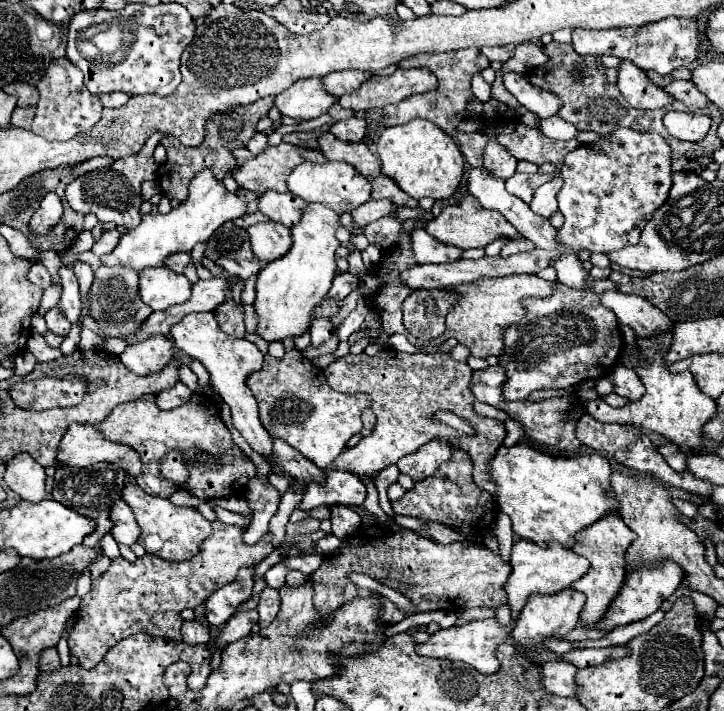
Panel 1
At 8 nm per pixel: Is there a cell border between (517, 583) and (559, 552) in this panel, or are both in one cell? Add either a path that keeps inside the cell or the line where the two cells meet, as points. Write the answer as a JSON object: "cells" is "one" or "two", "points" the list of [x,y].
{"cells":"one","points":[[522,576]]}

